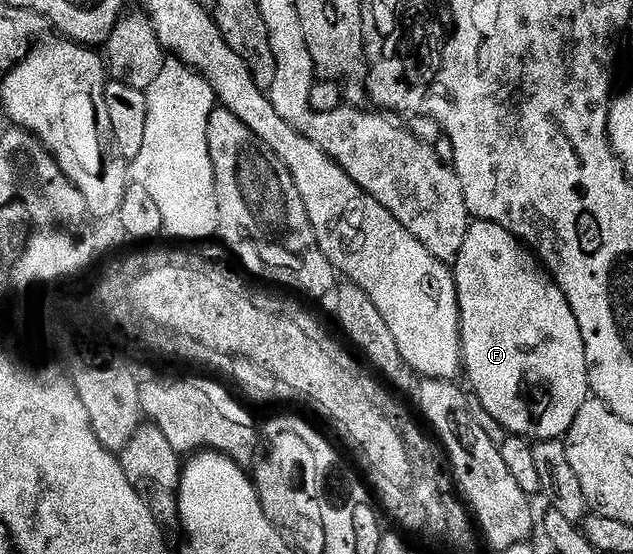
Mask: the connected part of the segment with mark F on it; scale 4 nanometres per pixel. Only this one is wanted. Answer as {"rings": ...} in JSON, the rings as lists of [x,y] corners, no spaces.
{"rings":[[[483,219],[471,222],[452,270],[460,309],[464,379],[466,375],[476,403],[478,398],[479,405],[503,427],[503,432],[531,441],[562,439],[592,392],[584,337],[580,337],[576,313],[572,313],[572,305],[568,305],[557,281],[522,240]]]}

